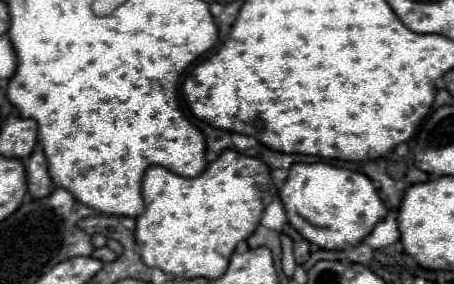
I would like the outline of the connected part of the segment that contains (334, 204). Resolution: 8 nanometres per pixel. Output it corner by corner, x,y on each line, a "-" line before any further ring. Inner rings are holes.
295,163
279,191
288,221
309,241
321,249
343,249
361,243
387,215
387,207
377,195
371,179
363,173
333,167
327,163

